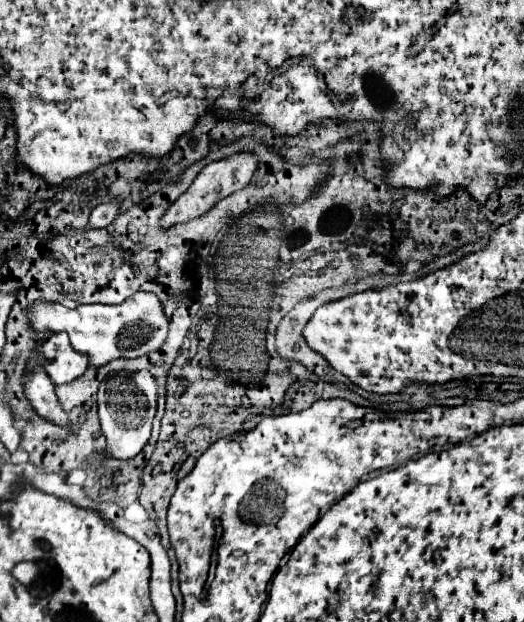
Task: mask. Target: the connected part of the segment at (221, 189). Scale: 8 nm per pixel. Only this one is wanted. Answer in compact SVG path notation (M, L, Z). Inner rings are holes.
M241 151L241 153L235 153L231 157L225 157L225 159L219 159L219 161L213 161L209 165L205 165L199 171L199 175L195 177L195 181L189 185L189 189L163 215L161 227L171 227L175 223L187 223L187 221L207 213L217 201L221 201L223 197L231 195L237 189L243 189L251 181L253 173L257 171L257 165L259 165L259 157L251 151Z

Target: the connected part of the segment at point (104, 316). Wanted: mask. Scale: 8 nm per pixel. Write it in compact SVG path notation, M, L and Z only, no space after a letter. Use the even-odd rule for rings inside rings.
M139 291L119 305L79 305L75 309L37 299L27 307L27 327L31 327L35 335L67 333L71 345L87 353L93 367L101 367L115 357L141 357L153 353L165 343L169 333L163 303L149 291Z

